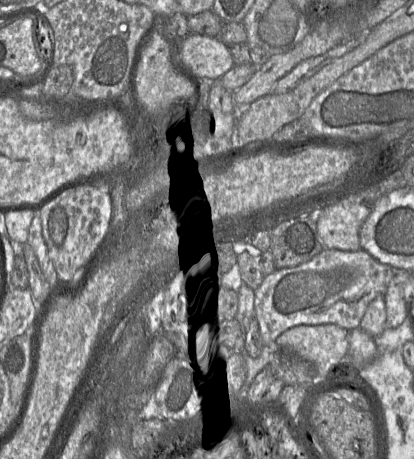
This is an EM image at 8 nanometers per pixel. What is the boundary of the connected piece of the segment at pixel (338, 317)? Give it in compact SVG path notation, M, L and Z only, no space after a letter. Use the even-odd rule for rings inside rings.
M323 249L303 264L274 271L264 277L254 294L255 318L263 345L274 346L279 335L296 326L334 324L347 331L359 328L368 304L384 295L394 275L395 270L392 267L380 263L362 249L354 252Z

